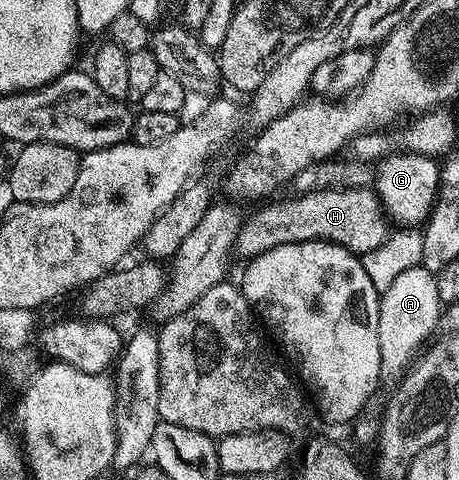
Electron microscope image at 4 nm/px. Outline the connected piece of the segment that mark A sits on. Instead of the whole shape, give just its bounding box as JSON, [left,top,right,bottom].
[379,264,442,392]

